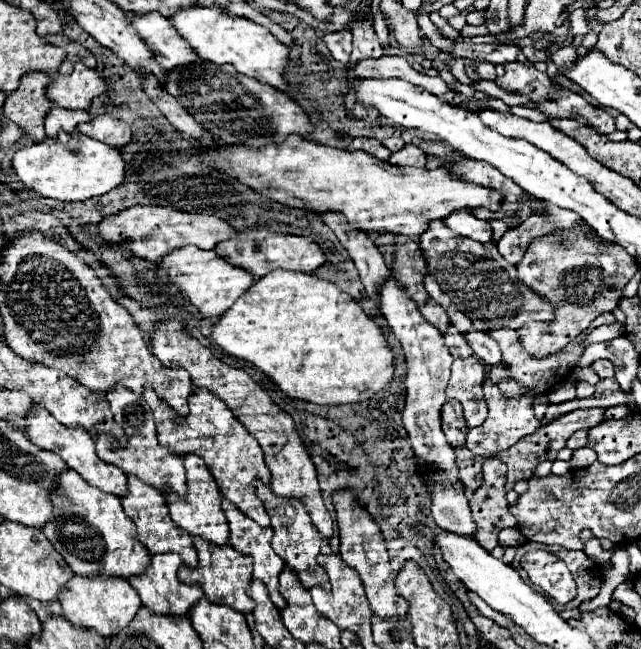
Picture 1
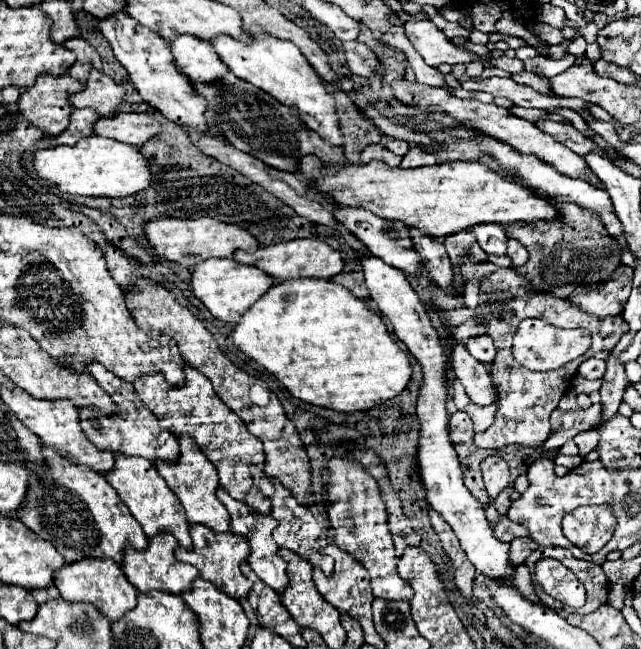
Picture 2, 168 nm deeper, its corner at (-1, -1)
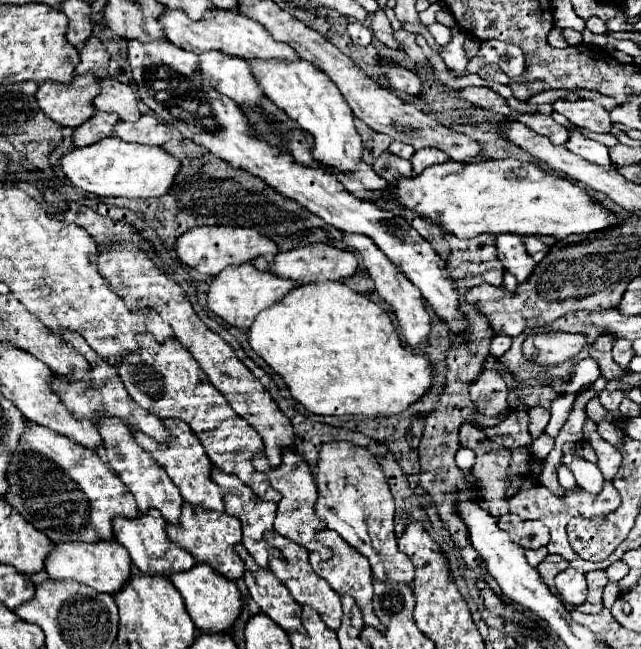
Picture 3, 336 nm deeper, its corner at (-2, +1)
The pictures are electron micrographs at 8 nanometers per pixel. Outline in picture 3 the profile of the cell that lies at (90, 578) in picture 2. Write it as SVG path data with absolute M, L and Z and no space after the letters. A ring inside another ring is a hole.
M97 541L97 545L73 545L73 543L65 543L65 545L55 545L53 553L49 553L49 557L45 559L45 571L49 573L51 579L73 579L77 583L85 583L89 587L93 587L95 591L103 591L103 593L117 593L127 579L131 577L131 561L129 561L129 553L125 553L123 545L117 545L117 541Z

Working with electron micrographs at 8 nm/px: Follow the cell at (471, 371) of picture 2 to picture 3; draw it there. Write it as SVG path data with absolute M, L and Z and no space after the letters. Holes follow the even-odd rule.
M483 369L481 377L471 385L471 401L485 417L499 417L509 411L507 393L509 387L499 371Z

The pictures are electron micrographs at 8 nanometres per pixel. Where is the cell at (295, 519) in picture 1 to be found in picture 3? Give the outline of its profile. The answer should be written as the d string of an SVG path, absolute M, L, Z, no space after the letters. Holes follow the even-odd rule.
M285 449L283 461L277 469L271 471L271 485L283 495L279 501L277 517L275 517L275 531L285 535L287 539L293 539L295 543L313 549L315 545L315 535L319 529L323 529L323 521L315 515L315 501L317 501L317 487L313 481L313 473L301 453L295 449Z

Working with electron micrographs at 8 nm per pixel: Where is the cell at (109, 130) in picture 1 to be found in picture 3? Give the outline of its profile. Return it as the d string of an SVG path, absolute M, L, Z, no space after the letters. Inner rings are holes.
M143 115L137 123L119 121L115 125L115 135L129 141L129 143L163 145L171 139L171 129L167 123L155 119L153 115Z

